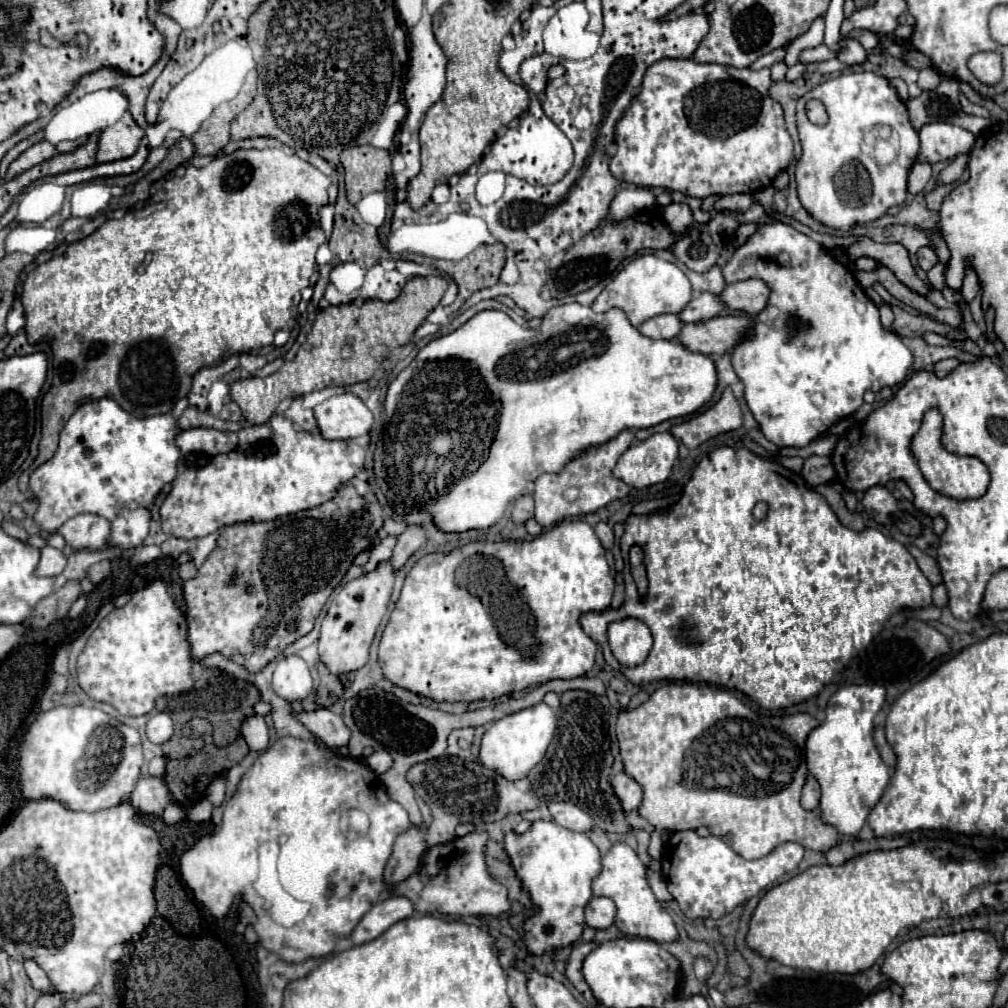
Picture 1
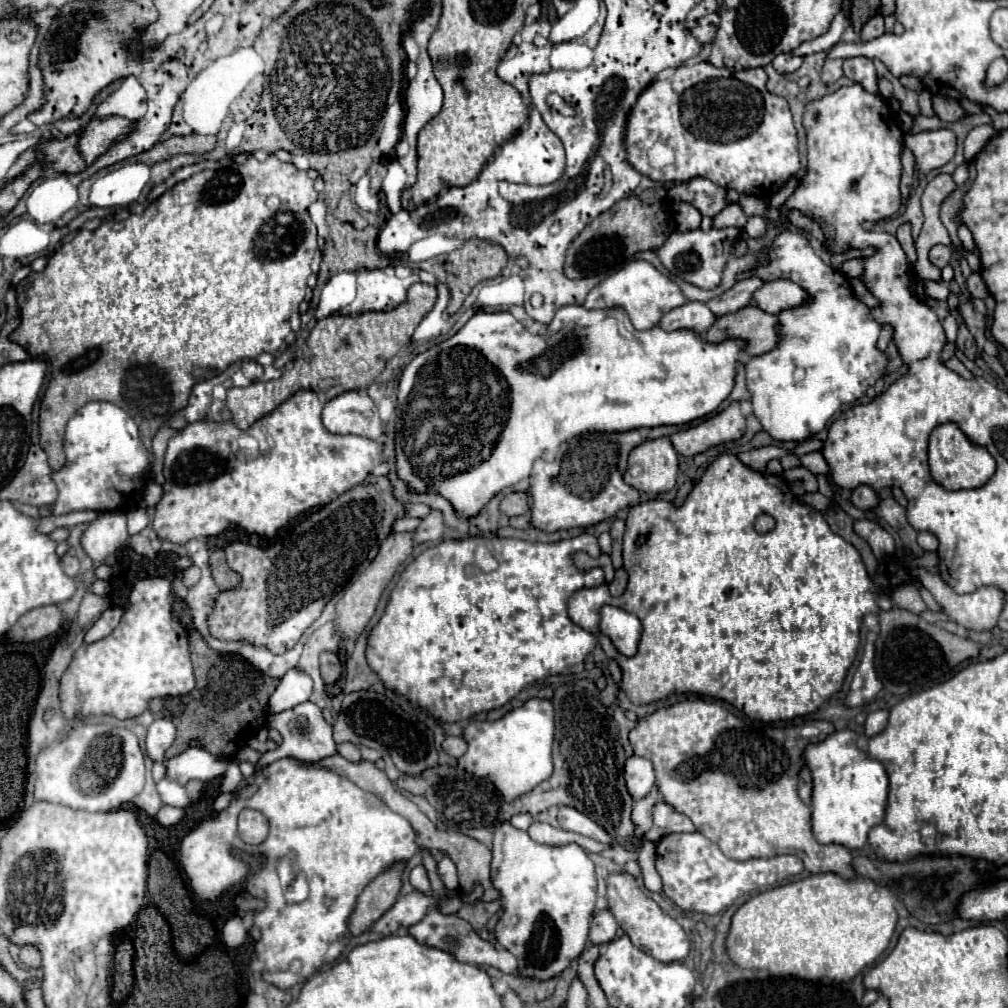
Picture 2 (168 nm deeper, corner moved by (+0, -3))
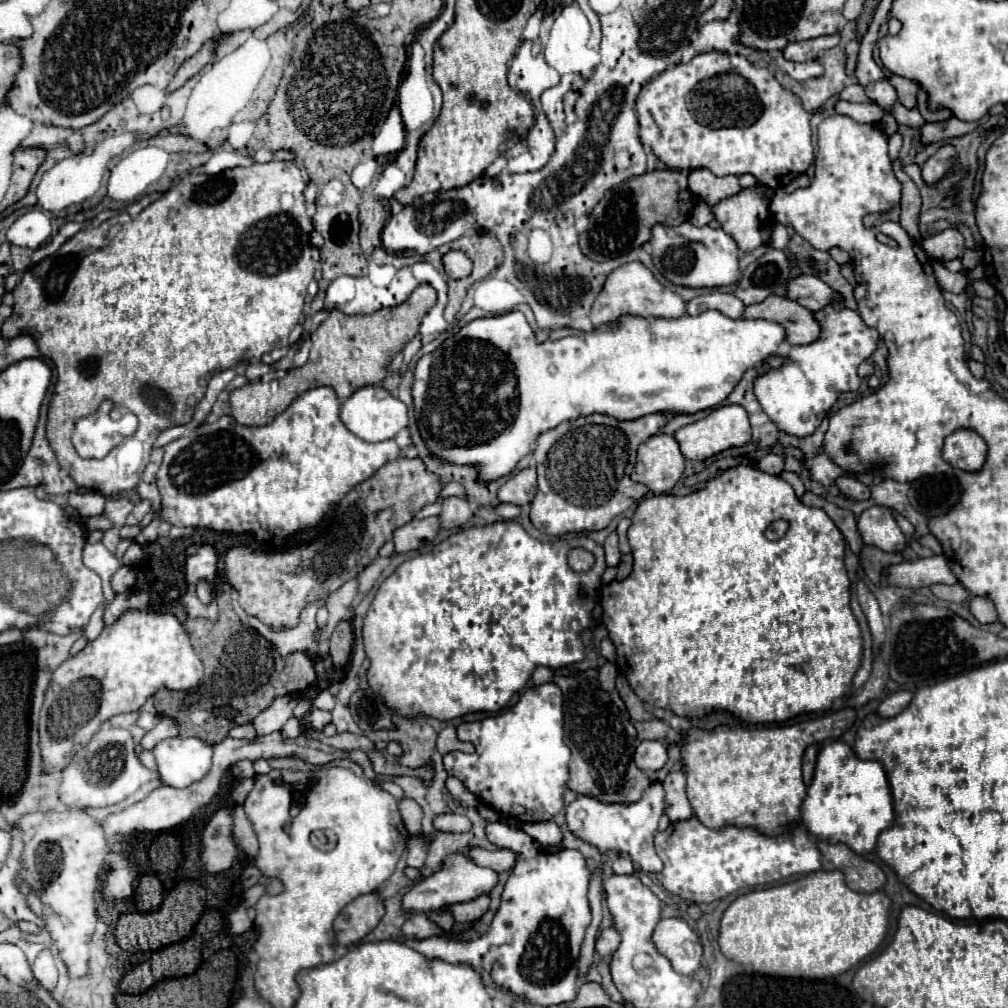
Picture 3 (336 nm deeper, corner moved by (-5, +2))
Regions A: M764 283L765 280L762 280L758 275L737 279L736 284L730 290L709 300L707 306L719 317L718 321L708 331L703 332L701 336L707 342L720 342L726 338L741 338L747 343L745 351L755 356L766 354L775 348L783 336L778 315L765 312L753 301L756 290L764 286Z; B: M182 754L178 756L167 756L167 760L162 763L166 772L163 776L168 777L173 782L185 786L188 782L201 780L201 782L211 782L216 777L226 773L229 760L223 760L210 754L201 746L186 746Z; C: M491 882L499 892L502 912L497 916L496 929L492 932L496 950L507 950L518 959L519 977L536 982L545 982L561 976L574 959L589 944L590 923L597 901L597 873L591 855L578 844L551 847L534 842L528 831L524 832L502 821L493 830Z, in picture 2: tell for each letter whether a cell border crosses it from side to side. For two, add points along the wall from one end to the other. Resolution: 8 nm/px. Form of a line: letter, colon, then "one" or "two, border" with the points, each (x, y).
A: two, border (753, 303), (751, 302), (735, 311), (719, 316)
B: one
C: one

